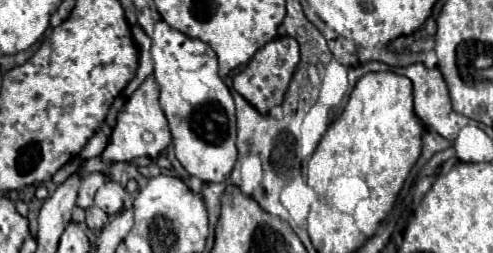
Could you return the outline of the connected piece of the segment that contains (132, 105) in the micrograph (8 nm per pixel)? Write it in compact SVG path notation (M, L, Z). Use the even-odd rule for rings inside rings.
M149 76L135 92L133 96L127 100L127 104L123 106L123 110L117 116L117 126L113 128L111 140L105 148L105 152L101 154L101 158L105 162L127 162L139 156L147 156L147 158L157 158L167 146L171 144L171 132L167 126L167 118L159 106L159 86L157 82Z

